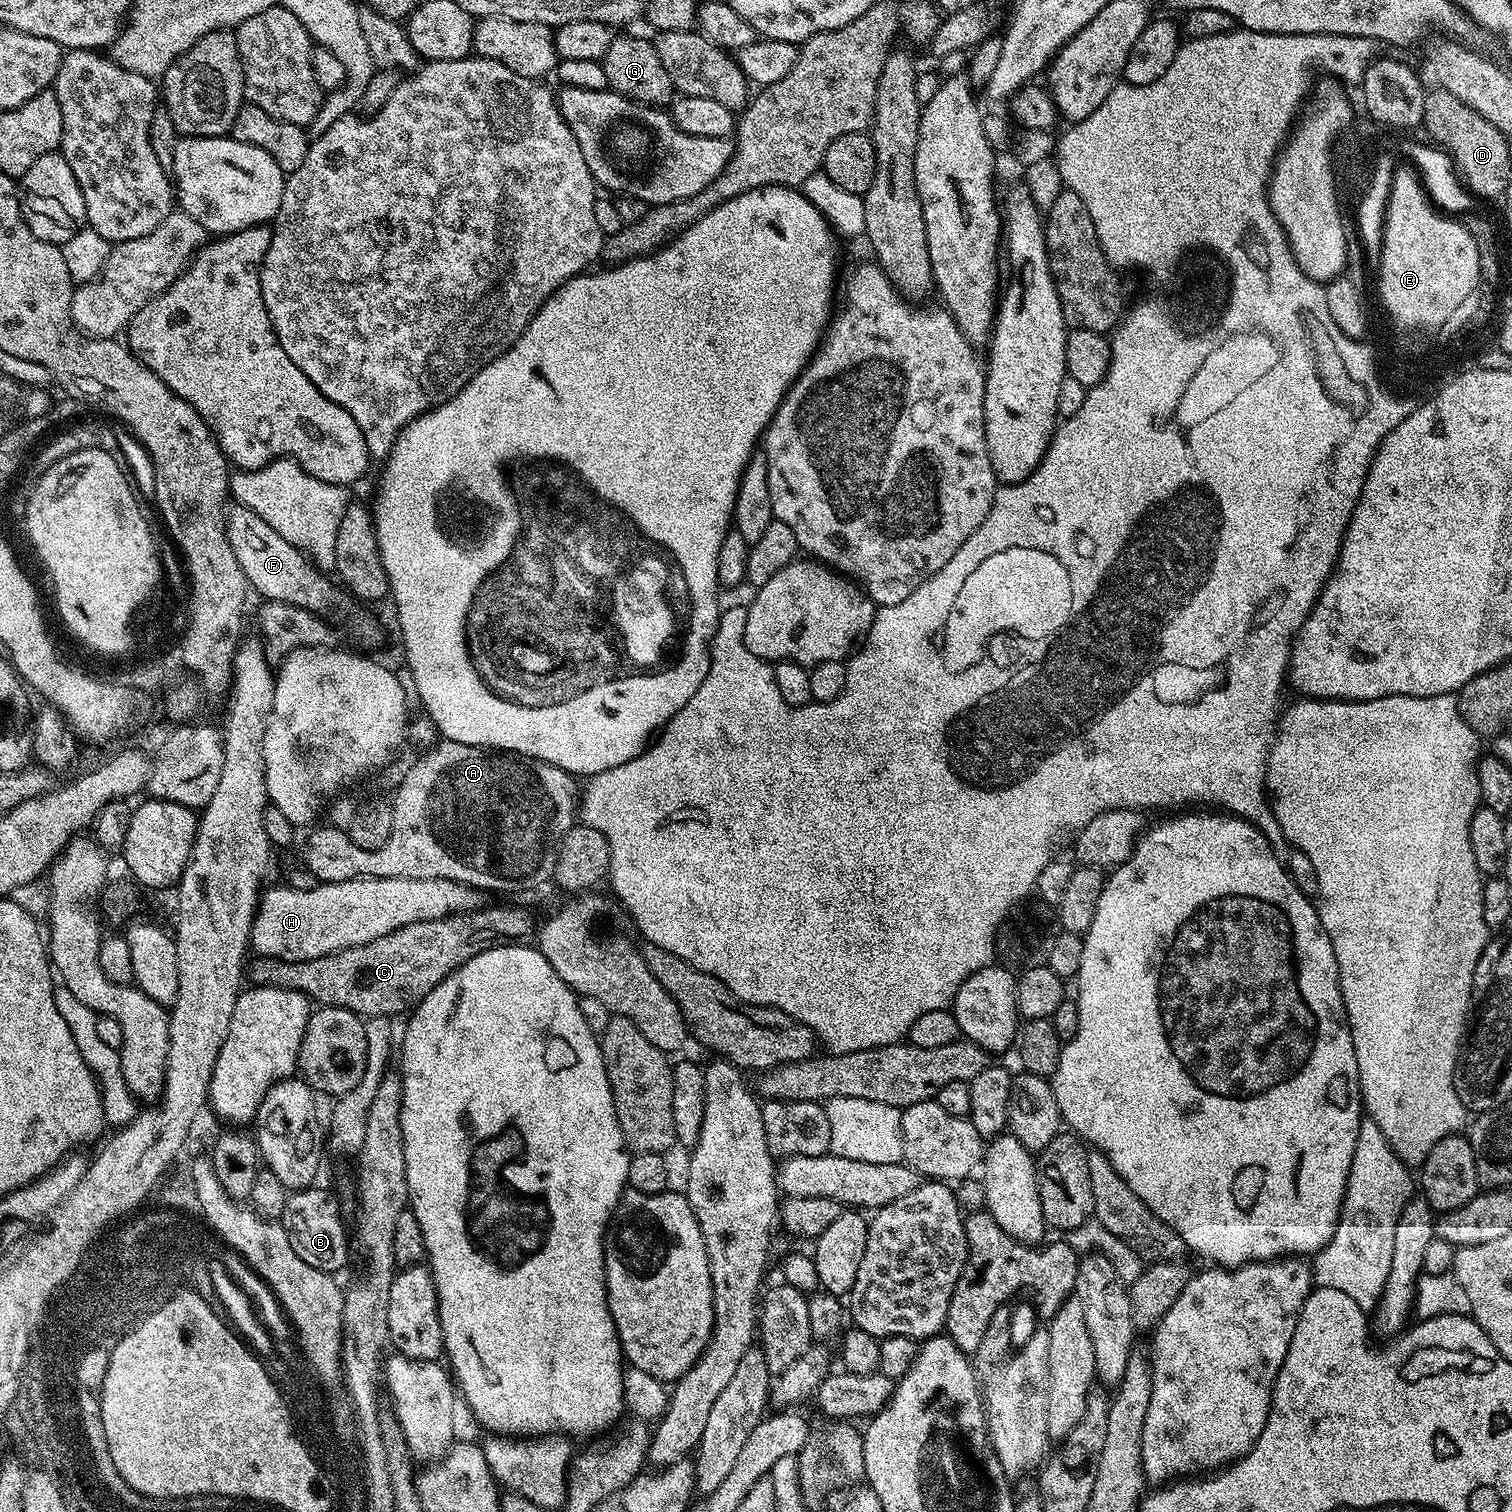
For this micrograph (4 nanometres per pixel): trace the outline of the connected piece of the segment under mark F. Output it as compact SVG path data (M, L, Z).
M233 503L227 509L224 525L234 558L238 558L238 566L242 566L242 574L246 574L248 579L249 589L253 593L261 592L265 601L286 602L325 618L333 618L354 604L353 597L335 579L321 572L299 548L286 542L274 526L266 526L266 522L258 518L252 508Z

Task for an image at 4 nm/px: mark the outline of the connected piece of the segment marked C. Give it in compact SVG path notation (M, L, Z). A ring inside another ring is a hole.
M481 906L475 912L459 912L456 916L447 916L441 920L431 920L430 922L414 922L410 926L402 926L398 930L394 930L390 934L382 934L382 938L374 938L374 942L366 942L362 946L354 946L353 948L339 948L337 952L326 954L322 958L310 958L309 960L269 960L267 958L257 959L256 965L251 965L250 976L253 976L255 983L260 986L267 986L269 988L285 988L286 990L294 990L307 996L309 1001L315 1002L320 1006L327 1006L329 1008L345 1008L350 1010L355 1016L367 1018L370 1016L386 1016L395 1018L399 1012L407 1013L409 1010L416 1007L422 1002L422 998L426 998L426 994L430 994L430 990L434 990L434 986L438 986L438 982L442 982L448 977L451 972L458 970L466 962L470 962L470 958L474 958L478 954L482 954L491 948L501 948L507 944L523 944L527 945L528 940L537 935L538 924L537 921L532 921L530 913L522 908L487 908Z

